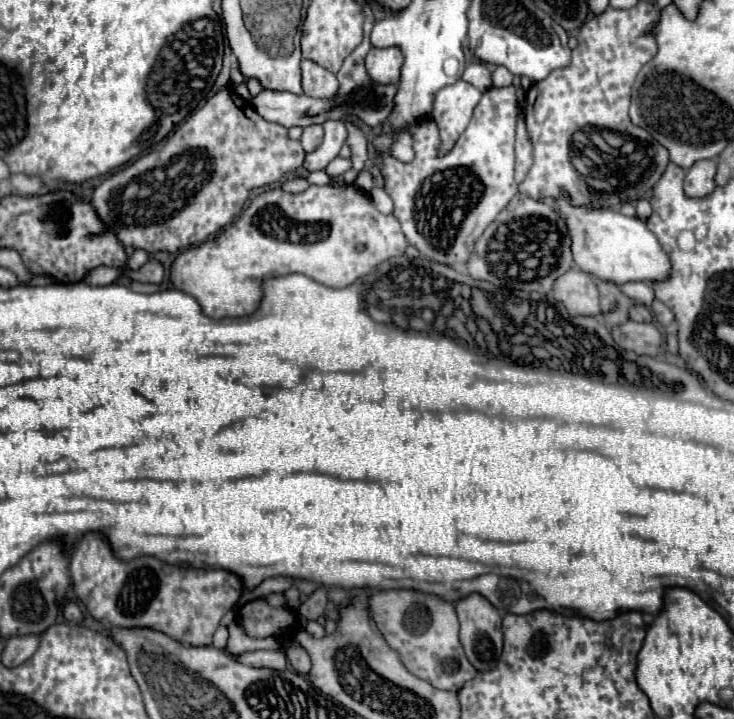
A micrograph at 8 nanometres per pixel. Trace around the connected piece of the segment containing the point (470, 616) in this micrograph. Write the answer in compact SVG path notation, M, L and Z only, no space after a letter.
M473 594L473 596L467 596L467 598L459 600L455 604L455 608L457 608L459 624L461 624L459 640L461 640L461 646L465 650L465 656L477 668L477 672L489 672L489 670L493 670L497 666L501 650L503 650L501 616L499 616L499 612L481 594Z

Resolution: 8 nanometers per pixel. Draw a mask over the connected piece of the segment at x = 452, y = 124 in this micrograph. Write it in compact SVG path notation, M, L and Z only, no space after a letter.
M457 80L457 84L451 84L437 92L431 118L435 120L441 136L439 156L451 152L457 138L467 128L479 100L481 92L465 80Z

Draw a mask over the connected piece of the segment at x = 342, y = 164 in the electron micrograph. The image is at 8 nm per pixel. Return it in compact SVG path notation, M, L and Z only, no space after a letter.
M337 156L337 158L325 168L325 172L327 172L331 178L337 178L337 176L345 174L349 168L351 168L351 160L349 160L349 158L339 158L339 156Z

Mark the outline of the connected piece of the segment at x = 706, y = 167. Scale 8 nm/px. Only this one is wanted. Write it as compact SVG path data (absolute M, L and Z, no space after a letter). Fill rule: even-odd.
M699 160L697 164L693 164L685 176L685 194L693 198L701 198L713 192L715 170L717 170L715 160Z

